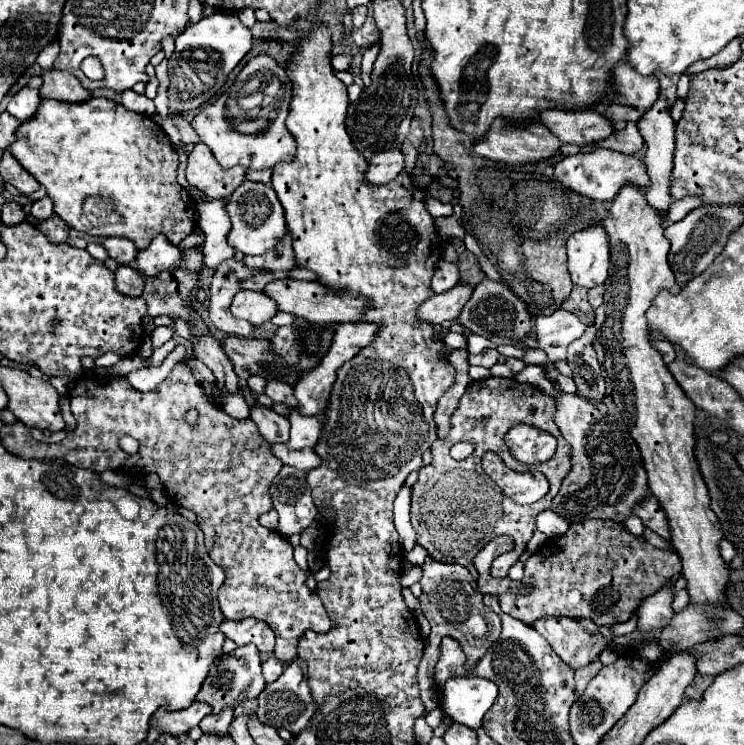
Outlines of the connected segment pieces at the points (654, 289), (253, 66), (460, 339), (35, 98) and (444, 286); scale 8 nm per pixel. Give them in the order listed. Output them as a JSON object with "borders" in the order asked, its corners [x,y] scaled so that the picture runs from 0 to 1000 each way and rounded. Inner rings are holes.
{"borders":[[[[837,250],[821,271],[810,306],[821,325],[821,370],[813,376],[813,405],[800,416],[800,440],[802,456],[813,467],[810,497],[821,518],[821,534],[859,596],[872,658],[897,690],[902,730],[915,746],[929,808],[972,811],[977,757],[966,744],[969,709],[953,682],[953,660],[931,612],[934,545],[897,497],[888,475],[875,464],[875,440],[867,424],[888,389],[905,395],[915,389],[897,352],[899,322],[891,317],[894,298],[886,285],[870,279],[864,255]]],[[[345,75],[329,86],[329,107],[335,107],[337,102],[345,102],[348,110],[353,113],[351,142],[340,148],[327,148],[324,142],[319,142],[316,134],[310,132],[305,134],[300,129],[292,132],[292,137],[265,148],[262,158],[257,161],[257,169],[262,172],[267,188],[284,199],[289,215],[300,226],[310,226],[321,220],[337,228],[356,228],[356,226],[367,226],[372,217],[388,217],[397,209],[397,185],[383,169],[391,123],[394,123],[383,91],[375,89],[362,75]]],[[[603,446],[603,448],[595,454],[595,459],[598,459],[601,464],[606,464],[606,467],[628,467],[628,454],[625,454],[625,448]]],[[[31,118],[28,123],[23,123],[15,137],[9,140],[9,150],[15,156],[20,156],[26,164],[36,164],[50,153],[50,145],[55,140],[55,129],[52,121],[44,118]]],[[[593,349],[587,354],[585,370],[582,370],[582,392],[590,395],[590,392],[598,392],[598,389],[606,389],[614,379],[617,379],[614,357],[601,352],[601,349]]]]}

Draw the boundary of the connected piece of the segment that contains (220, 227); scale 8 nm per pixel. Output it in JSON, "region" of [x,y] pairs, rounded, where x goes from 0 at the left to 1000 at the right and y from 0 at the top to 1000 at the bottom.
{"region":[[[305,266],[278,268],[265,274],[265,303],[276,314],[273,325],[273,354],[281,360],[292,360],[300,349],[310,346],[316,338],[305,325],[310,311],[310,295],[302,282]]]}

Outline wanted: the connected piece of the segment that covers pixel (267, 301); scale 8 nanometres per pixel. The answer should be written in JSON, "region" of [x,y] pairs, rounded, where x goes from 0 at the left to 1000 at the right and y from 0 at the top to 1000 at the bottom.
{"region":[[[324,389],[316,395],[310,408],[310,421],[316,427],[327,427],[340,438],[351,438],[364,430],[375,419],[372,405],[362,400],[356,392],[335,392]]]}

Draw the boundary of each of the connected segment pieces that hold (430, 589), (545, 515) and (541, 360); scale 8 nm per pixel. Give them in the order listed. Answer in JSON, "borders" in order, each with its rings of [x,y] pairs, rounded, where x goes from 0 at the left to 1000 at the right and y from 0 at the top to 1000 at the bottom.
{"borders":[[[[574,752],[569,757],[569,773],[563,779],[569,797],[563,803],[566,808],[566,819],[569,827],[577,832],[579,838],[579,851],[577,851],[577,864],[571,867],[569,875],[569,886],[563,891],[563,923],[566,923],[566,942],[571,948],[571,958],[579,956],[582,950],[587,950],[590,942],[590,932],[587,932],[587,921],[582,913],[582,902],[585,902],[585,891],[590,886],[590,859],[595,854],[606,854],[612,856],[620,870],[625,872],[628,881],[628,897],[638,894],[638,886],[644,886],[644,881],[649,881],[649,875],[671,856],[673,851],[673,832],[665,824],[665,838],[655,840],[655,848],[649,854],[638,854],[636,846],[630,843],[630,830],[652,830],[657,824],[657,816],[649,811],[649,800],[641,792],[641,781],[636,779],[636,773],[630,770],[628,762],[617,760],[617,757],[593,757],[585,752]]],[[[743,685],[727,687],[727,690],[722,693],[722,701],[719,701],[719,703],[722,703],[722,711],[727,711],[730,717],[735,717],[738,722],[759,717],[759,714],[765,711],[765,706],[767,706],[767,701],[765,701],[762,695],[746,690]]],[[[706,470],[706,481],[703,481],[703,486],[706,489],[724,489],[724,491],[735,491],[738,486],[735,486],[735,478],[733,478],[733,472],[730,470]]]]}

